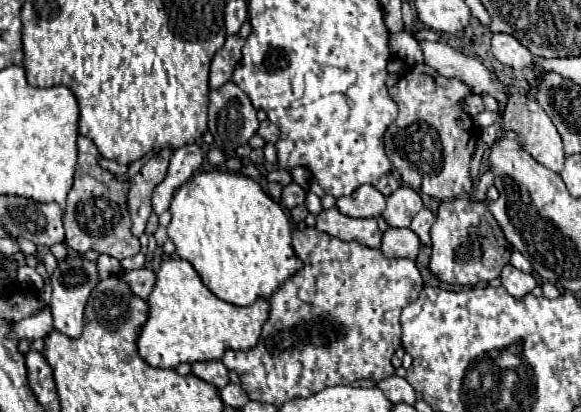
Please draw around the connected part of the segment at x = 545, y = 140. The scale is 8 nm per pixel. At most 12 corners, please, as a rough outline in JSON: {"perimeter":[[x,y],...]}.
{"perimeter":[[513,93],[503,127],[539,165],[561,173],[563,143],[535,99]]}

